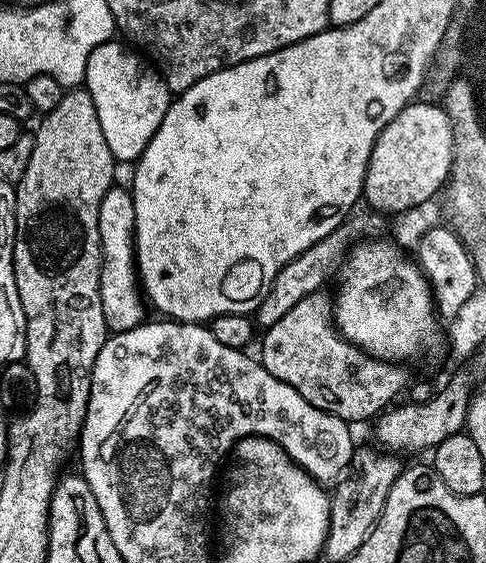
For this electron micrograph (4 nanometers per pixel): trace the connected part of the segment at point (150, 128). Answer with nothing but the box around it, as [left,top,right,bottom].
[83,38,171,161]

